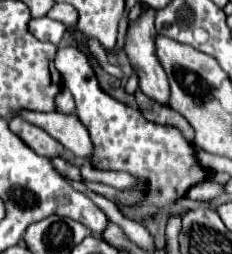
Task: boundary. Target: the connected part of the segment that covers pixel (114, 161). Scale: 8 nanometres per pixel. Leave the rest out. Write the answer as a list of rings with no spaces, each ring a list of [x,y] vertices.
[[[74,44],[60,48],[54,62],[58,72],[62,74],[62,84],[70,88],[76,100],[76,116],[90,132],[94,144],[94,168],[122,170],[136,178],[136,184],[130,190],[138,192],[142,200],[138,204],[118,204],[120,212],[126,218],[136,222],[152,220],[158,216],[160,210],[176,206],[176,202],[182,200],[192,186],[210,180],[210,168],[200,164],[194,144],[184,138],[184,134],[176,130],[176,126],[156,126],[154,122],[148,122],[138,108],[132,108],[102,90],[90,58],[88,54],[84,54],[82,46]]]

